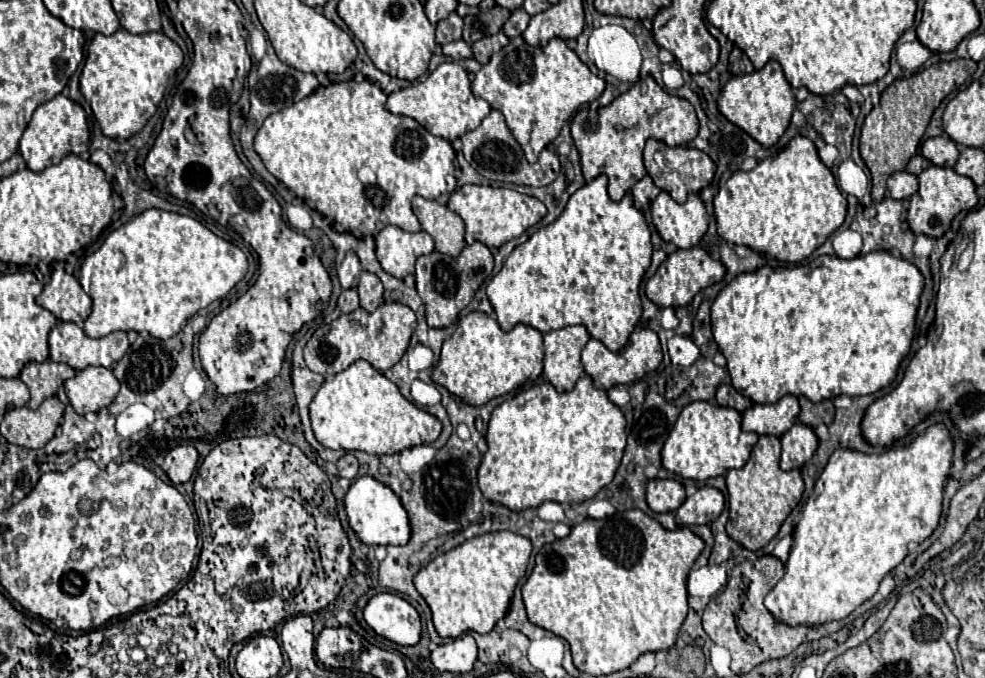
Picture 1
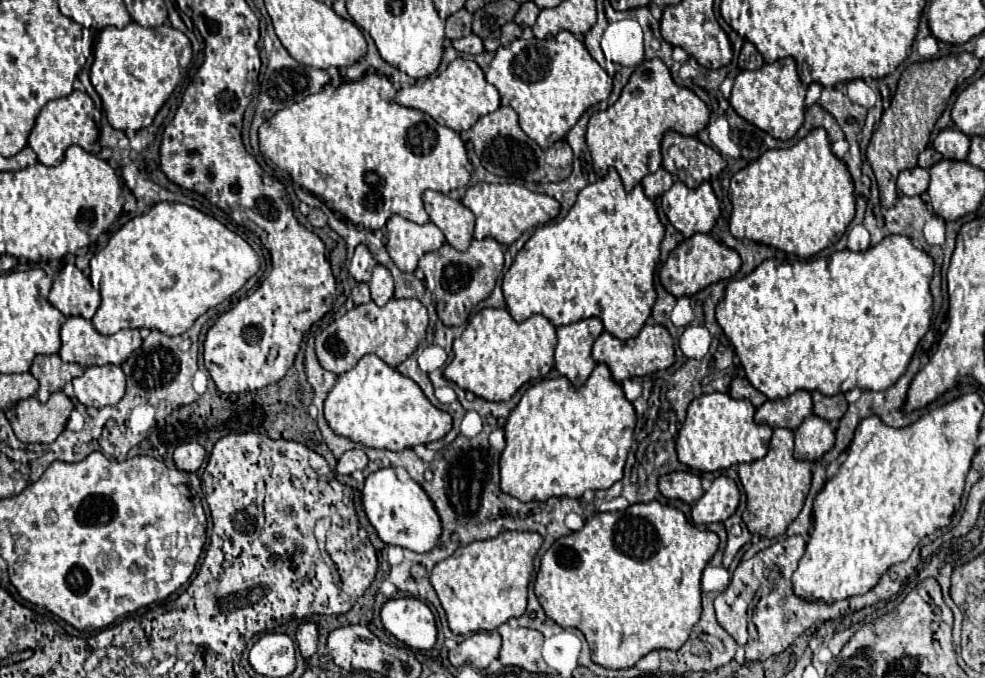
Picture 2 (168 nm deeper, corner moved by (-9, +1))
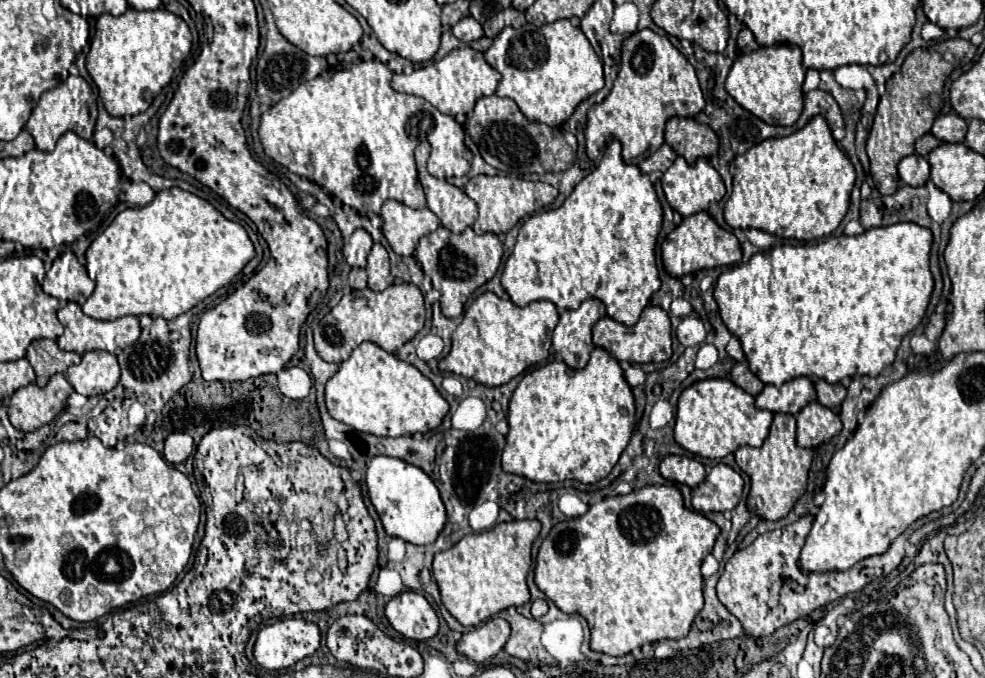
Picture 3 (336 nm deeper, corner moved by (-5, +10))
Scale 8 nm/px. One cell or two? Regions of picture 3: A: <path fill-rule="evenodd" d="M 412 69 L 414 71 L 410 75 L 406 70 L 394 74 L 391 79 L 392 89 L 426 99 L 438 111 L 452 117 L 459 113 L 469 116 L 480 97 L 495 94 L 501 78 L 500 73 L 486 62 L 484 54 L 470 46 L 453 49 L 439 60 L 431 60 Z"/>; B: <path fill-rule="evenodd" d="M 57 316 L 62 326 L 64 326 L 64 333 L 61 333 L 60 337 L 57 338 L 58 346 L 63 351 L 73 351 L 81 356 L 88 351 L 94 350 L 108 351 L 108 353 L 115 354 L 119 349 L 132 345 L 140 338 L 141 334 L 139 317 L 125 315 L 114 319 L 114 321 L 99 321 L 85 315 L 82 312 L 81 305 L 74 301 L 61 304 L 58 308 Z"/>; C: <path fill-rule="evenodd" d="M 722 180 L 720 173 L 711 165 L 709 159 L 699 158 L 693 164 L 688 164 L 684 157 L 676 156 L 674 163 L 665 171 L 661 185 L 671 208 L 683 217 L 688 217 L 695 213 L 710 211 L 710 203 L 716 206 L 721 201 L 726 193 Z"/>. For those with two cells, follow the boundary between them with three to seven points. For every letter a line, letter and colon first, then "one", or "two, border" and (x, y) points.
A: one
B: one
C: one

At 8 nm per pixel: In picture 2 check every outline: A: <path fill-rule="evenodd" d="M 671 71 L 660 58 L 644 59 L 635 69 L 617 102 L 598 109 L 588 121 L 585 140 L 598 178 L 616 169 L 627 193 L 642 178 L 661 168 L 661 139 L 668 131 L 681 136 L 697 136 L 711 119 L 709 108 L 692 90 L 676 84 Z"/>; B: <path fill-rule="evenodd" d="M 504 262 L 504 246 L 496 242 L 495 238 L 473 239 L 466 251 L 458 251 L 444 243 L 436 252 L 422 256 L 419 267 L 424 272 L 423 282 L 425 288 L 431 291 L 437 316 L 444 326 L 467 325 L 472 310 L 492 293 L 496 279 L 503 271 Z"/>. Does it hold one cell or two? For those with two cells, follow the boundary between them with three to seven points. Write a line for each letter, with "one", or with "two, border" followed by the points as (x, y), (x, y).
A: one
B: one

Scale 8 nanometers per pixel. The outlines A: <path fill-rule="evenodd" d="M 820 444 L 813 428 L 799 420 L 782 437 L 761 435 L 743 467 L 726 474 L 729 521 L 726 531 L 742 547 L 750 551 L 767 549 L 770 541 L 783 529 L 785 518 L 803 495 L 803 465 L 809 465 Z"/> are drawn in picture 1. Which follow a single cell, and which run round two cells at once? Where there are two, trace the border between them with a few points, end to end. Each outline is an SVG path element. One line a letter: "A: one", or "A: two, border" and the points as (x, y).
A: two, border (780, 437), (779, 465), (783, 470), (800, 470)

